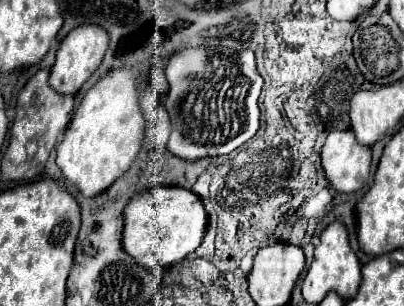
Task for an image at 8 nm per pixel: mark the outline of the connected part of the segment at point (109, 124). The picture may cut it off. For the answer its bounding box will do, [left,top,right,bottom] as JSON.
[57,70,145,196]

